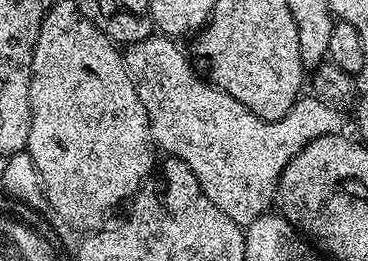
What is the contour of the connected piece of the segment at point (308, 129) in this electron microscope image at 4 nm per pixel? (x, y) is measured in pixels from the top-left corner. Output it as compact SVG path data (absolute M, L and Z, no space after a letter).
M153 34L145 40L127 45L122 52L126 74L130 74L130 82L134 82L134 90L138 90L142 106L146 106L155 147L165 148L163 151L167 155L177 156L179 160L186 162L194 178L198 178L198 186L204 191L206 198L210 198L210 202L214 202L214 206L218 206L218 210L222 210L226 218L230 218L235 224L247 226L273 207L278 196L280 175L284 173L285 166L310 142L339 133L343 129L340 128L344 124L340 117L341 109L308 94L297 100L296 105L282 118L263 120L258 118L258 114L246 110L242 102L230 98L230 94L209 84L194 67L186 52L184 57L183 50L176 44L179 43L173 37Z

